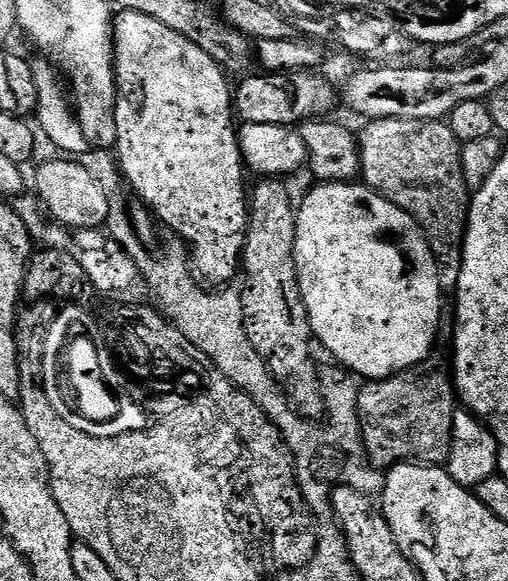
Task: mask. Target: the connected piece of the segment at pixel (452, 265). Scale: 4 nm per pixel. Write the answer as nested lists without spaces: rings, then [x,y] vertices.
[[[381,118],[368,120],[365,125],[363,133],[358,134],[362,184],[376,189],[382,197],[414,217],[419,228],[427,234],[427,242],[439,265],[441,287],[445,291],[458,289],[463,262],[463,237],[467,233],[467,211],[473,196],[465,183],[461,167],[461,142],[453,135],[450,124],[443,119]]]

